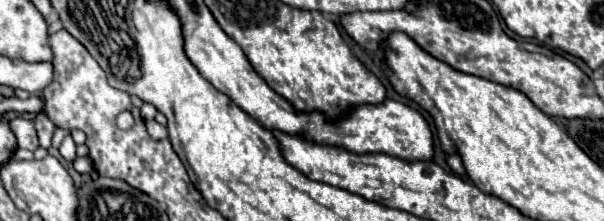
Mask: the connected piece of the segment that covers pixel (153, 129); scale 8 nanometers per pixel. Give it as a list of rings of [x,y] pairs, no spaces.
[[[149,120],[147,122],[147,132],[149,132],[149,136],[153,140],[165,140],[167,138],[167,128],[161,126],[161,124],[157,124],[155,120]]]

